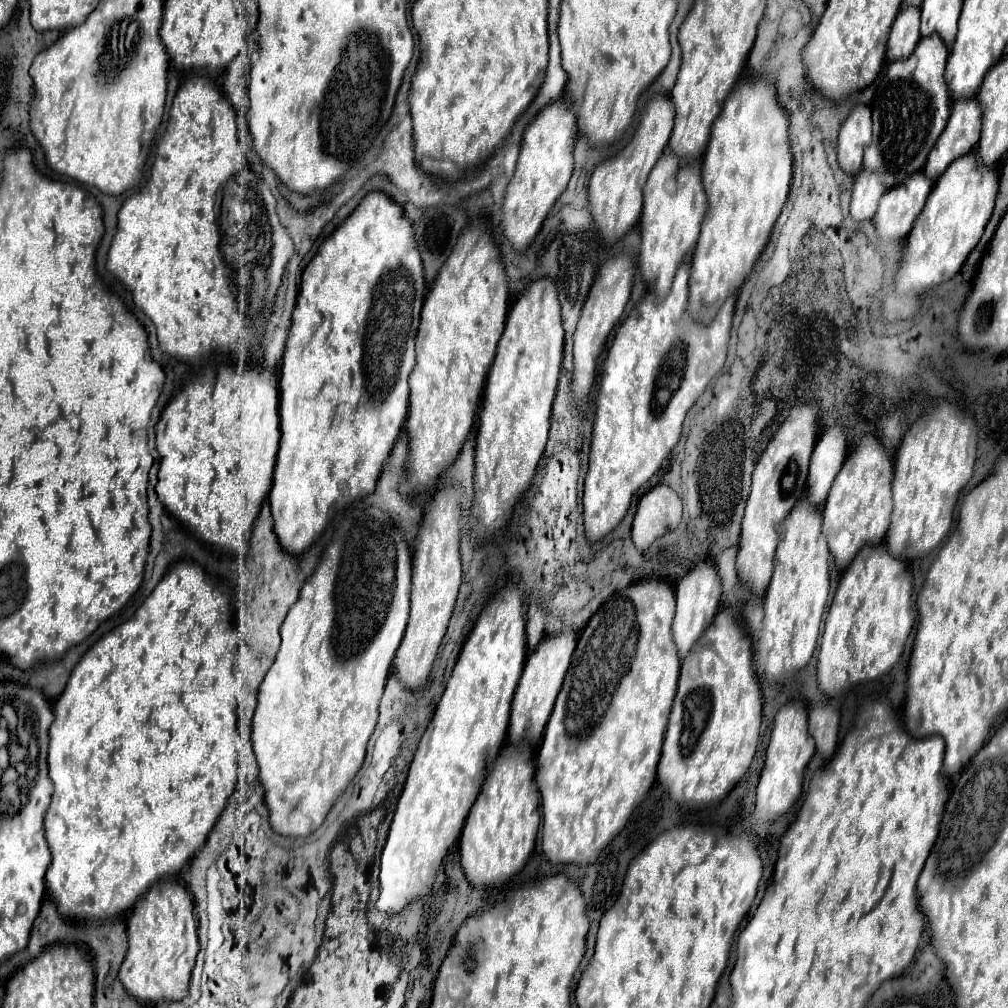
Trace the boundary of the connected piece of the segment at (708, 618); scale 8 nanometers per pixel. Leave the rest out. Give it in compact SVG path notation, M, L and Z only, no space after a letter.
M702 561L698 563L676 587L676 615L672 623L672 635L674 643L678 647L678 655L684 659L688 651L694 647L694 643L700 639L700 635L706 631L706 627L714 621L714 615L720 611L720 577L716 573L716 567Z

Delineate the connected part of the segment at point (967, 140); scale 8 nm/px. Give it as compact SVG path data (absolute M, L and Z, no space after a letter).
M976 99L956 101L952 105L952 115L948 119L946 131L942 131L934 151L928 155L924 175L930 175L930 179L936 181L954 159L974 151L980 139L980 119L982 113Z

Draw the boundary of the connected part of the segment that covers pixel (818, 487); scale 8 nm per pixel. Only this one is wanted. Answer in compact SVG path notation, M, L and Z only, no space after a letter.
M834 425L820 435L810 461L806 499L810 499L814 507L820 507L826 501L826 495L838 471L842 469L844 459L846 459L846 439L842 427Z

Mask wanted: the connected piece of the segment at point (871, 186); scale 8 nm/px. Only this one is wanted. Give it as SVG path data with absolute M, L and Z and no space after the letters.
M860 171L854 181L852 201L850 201L850 215L856 221L872 219L880 197L886 193L886 187L878 181L878 177L870 171Z

